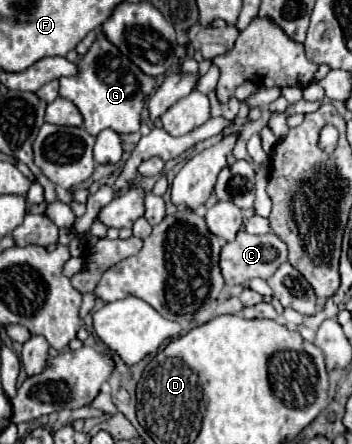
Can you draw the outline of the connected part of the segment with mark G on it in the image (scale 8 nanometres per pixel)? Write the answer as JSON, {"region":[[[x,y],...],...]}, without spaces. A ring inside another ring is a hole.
{"region":[[[101,29],[89,51],[77,61],[77,69],[77,75],[59,79],[59,95],[77,105],[85,119],[83,129],[91,135],[99,135],[103,129],[113,129],[119,135],[139,131],[141,111],[155,87],[155,79],[131,63]]]}

